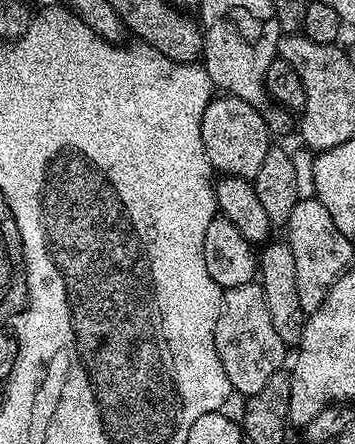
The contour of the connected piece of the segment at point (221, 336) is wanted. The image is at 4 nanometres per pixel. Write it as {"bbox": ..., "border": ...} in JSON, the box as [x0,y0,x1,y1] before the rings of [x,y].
{"bbox":[216,282,286,398],"border":[[[259,282],[225,291],[224,306],[216,323],[216,349],[233,393],[241,392],[244,398],[258,394],[272,375],[285,367],[286,345],[275,333],[274,322],[270,322],[270,310],[266,310],[266,298]]]}

